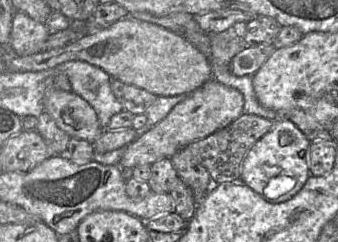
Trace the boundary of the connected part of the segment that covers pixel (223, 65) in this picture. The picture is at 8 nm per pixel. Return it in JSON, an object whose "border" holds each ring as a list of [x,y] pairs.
{"border":[[[232,27],[208,35],[211,41],[212,78],[242,93],[244,98],[243,114],[254,114],[271,121],[278,120],[277,112],[265,108],[259,103],[254,92],[252,75],[235,76],[230,71],[232,58],[248,46],[244,38],[238,36]]]}

